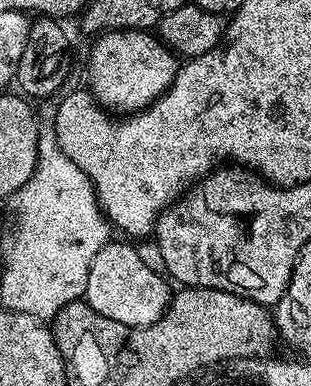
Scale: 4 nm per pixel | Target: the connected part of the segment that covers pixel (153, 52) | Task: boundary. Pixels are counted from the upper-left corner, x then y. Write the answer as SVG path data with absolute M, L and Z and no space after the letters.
M117 29L115 32L104 33L96 38L97 41L93 45L93 50L89 53L89 85L88 88L91 90L94 97L97 98L98 104L104 106L105 109L114 111L119 115L128 115L130 113L139 113L152 103L152 101L159 100L164 93L171 87L171 83L175 79L177 70L179 68L179 57L178 54L174 53L161 39L155 36L152 32L143 29Z

